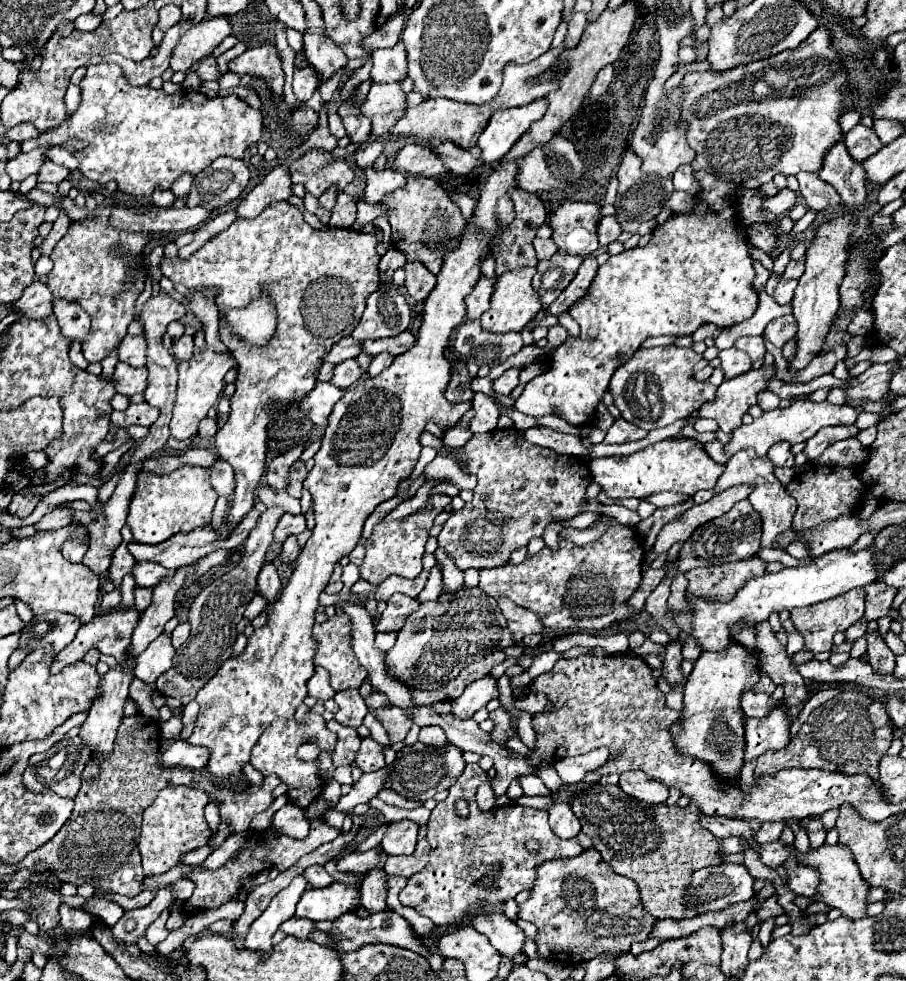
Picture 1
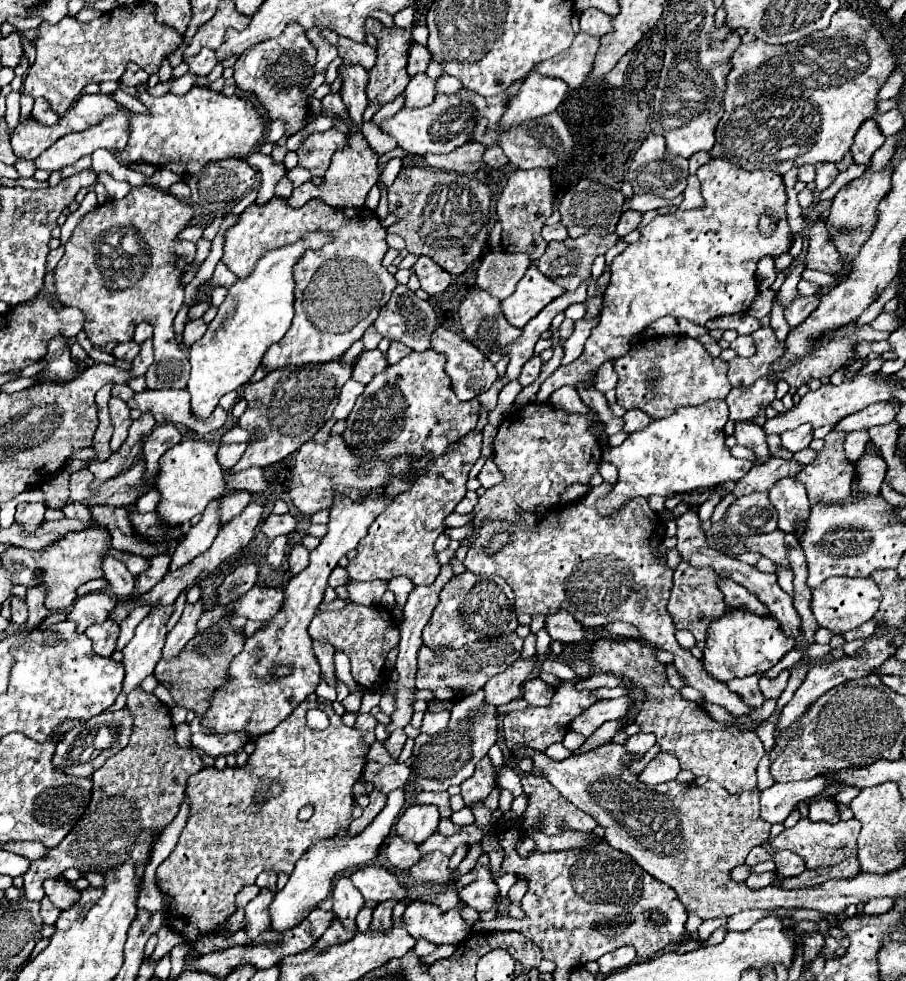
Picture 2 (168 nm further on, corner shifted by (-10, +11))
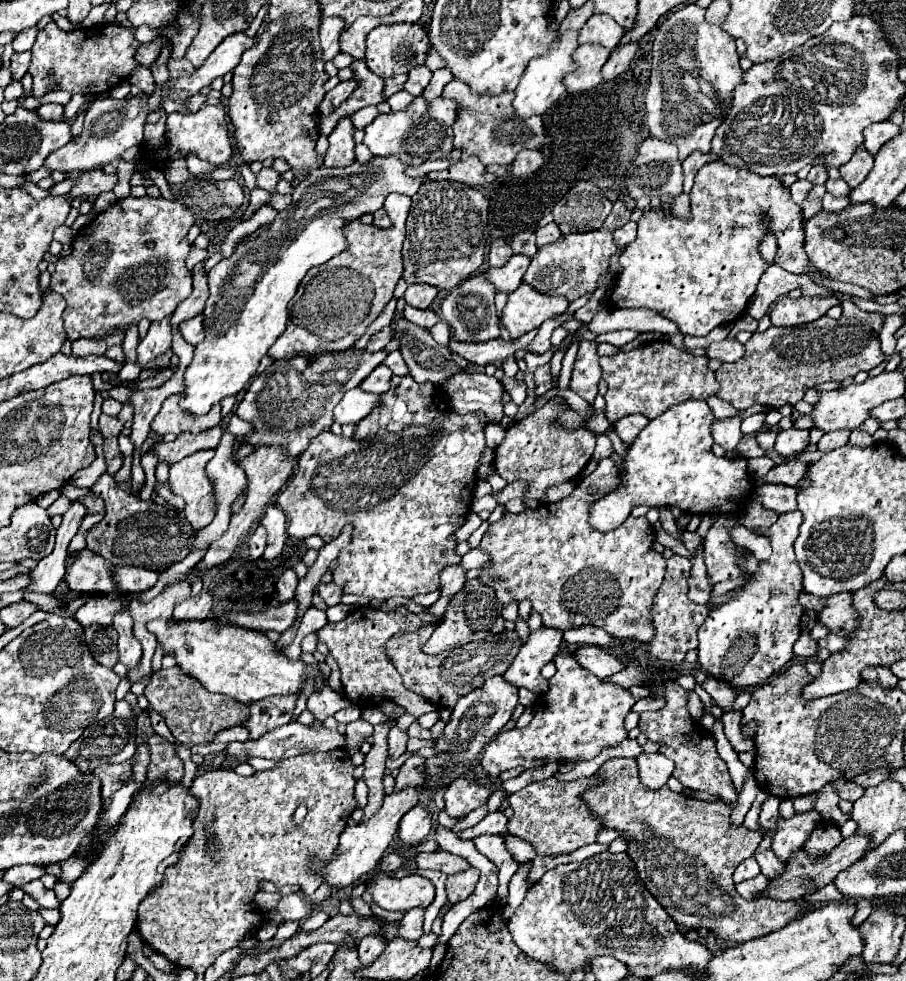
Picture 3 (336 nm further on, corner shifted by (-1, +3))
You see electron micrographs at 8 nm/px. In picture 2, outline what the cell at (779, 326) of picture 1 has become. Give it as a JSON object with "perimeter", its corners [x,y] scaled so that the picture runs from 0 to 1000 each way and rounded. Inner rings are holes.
{"perimeter":[[[879,300],[876,308],[872,308],[865,316],[865,322],[868,322],[868,328],[872,330],[872,334],[879,334],[883,332],[905,310],[905,302],[883,302]]]}

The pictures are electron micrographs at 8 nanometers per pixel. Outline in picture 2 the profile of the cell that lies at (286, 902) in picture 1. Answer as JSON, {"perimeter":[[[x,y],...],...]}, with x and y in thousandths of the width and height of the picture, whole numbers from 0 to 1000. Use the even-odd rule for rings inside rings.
{"perimeter":[[[439,803],[439,805],[435,805],[435,807],[428,809],[428,818],[426,818],[424,826],[397,850],[386,852],[384,846],[377,846],[377,848],[373,848],[371,852],[366,852],[362,856],[355,856],[351,860],[344,860],[336,869],[336,873],[327,879],[327,885],[320,891],[318,901],[311,907],[307,907],[307,911],[302,913],[302,917],[300,917],[298,926],[296,926],[298,936],[300,936],[300,948],[316,950],[316,948],[325,946],[355,917],[362,915],[362,911],[366,909],[366,901],[369,901],[369,895],[371,893],[380,891],[386,885],[404,883],[408,877],[413,877],[417,873],[417,864],[424,860],[426,852],[430,850],[433,842],[437,840],[437,834],[442,830],[446,818],[448,818],[448,807],[444,803]]]}

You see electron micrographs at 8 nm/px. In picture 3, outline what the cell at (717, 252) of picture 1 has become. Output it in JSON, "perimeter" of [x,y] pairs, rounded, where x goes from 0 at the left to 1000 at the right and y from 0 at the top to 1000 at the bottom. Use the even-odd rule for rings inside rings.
{"perimeter":[[[791,163],[778,167],[767,179],[767,188],[763,194],[760,226],[752,226],[743,220],[732,222],[727,214],[719,214],[703,226],[703,243],[699,245],[699,249],[692,249],[692,253],[688,253],[683,261],[685,277],[679,281],[679,292],[672,302],[674,312],[723,316],[732,324],[743,326],[754,340],[763,343],[778,343],[791,332],[816,326],[836,294],[840,279],[847,275],[847,267],[836,257],[836,251],[842,243],[842,232],[838,230],[842,218],[849,218],[851,232],[858,239],[860,257],[855,261],[855,267],[875,279],[889,279],[891,273],[897,273],[886,255],[884,210],[873,204],[871,194],[864,192],[862,183],[855,179],[842,181],[827,173],[813,173]]]}

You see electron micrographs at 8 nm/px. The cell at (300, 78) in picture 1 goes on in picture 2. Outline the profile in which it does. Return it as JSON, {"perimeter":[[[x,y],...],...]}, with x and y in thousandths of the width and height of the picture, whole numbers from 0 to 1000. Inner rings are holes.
{"perimeter":[[[342,29],[340,33],[338,33],[338,37],[342,39],[342,43],[349,47],[349,51],[351,51],[351,63],[349,63],[349,71],[353,73],[353,71],[358,71],[358,69],[362,69],[362,65],[373,57],[373,49],[369,47],[369,45],[364,45],[364,43],[360,43],[355,37],[353,37],[353,33],[351,33],[351,29]]]}

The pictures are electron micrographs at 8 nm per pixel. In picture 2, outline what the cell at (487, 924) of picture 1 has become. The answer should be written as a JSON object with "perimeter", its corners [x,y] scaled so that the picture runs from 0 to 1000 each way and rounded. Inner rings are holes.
{"perimeter":[[[533,870],[523,883],[525,897],[521,901],[512,903],[506,911],[517,924],[521,924],[528,930],[541,928],[543,922],[547,922],[547,917],[550,917],[550,903],[547,903],[547,899],[543,899],[540,879],[539,871]]]}

